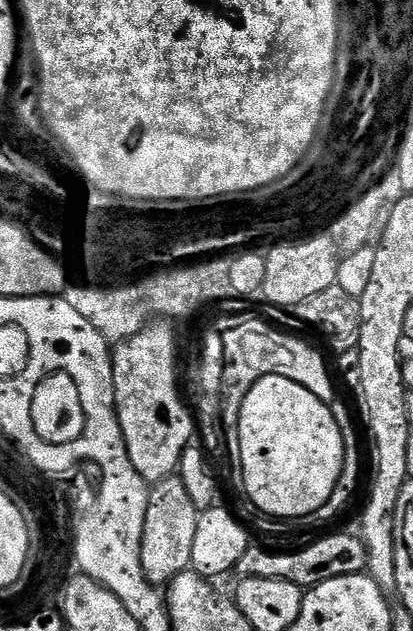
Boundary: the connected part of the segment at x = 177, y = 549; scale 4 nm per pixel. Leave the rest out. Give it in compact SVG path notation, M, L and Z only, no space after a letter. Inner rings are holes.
M178 475L155 482L148 494L146 523L143 524L142 563L144 577L152 585L165 586L192 564L193 545L200 511L196 509Z

